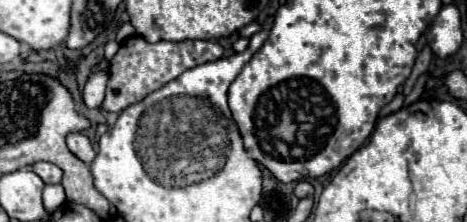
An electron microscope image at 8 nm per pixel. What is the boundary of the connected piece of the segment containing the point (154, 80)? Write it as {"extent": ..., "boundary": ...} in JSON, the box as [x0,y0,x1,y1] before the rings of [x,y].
{"extent":[103,36,223,112],"boundary":[[[141,36],[127,38],[119,52],[109,62],[109,82],[103,110],[123,112],[127,106],[143,100],[147,94],[159,90],[167,82],[179,78],[183,70],[191,66],[201,66],[203,62],[215,62],[223,56],[223,48],[215,40],[187,40],[187,42],[157,42],[149,44]]]}

